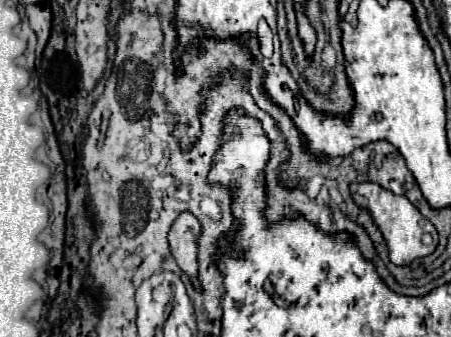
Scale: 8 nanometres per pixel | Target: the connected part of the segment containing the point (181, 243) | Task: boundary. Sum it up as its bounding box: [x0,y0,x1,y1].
[169,212,201,290]

